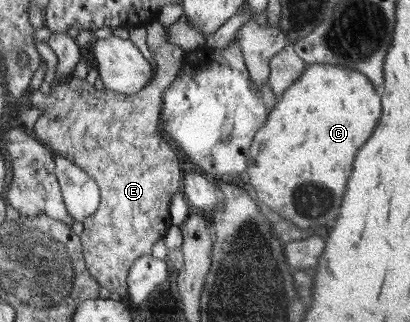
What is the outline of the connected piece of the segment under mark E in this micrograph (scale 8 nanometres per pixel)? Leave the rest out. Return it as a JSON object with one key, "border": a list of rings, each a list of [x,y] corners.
{"border":[[[155,22],[148,27],[148,45],[150,46],[151,52],[153,52],[153,61],[155,63],[155,74],[151,78],[151,82],[141,91],[134,95],[124,95],[123,93],[118,93],[117,91],[103,88],[97,90],[94,85],[89,84],[87,80],[74,77],[63,79],[61,82],[54,82],[52,84],[52,92],[48,95],[37,94],[33,101],[33,106],[41,108],[44,110],[42,115],[37,119],[35,127],[36,137],[40,142],[49,146],[52,150],[56,150],[58,155],[69,159],[71,162],[75,163],[79,168],[84,169],[84,171],[97,181],[97,185],[101,190],[101,205],[97,213],[87,219],[83,224],[84,230],[80,234],[80,238],[83,244],[83,249],[85,252],[85,260],[89,272],[100,282],[100,286],[108,289],[109,292],[116,292],[121,296],[125,296],[128,293],[128,276],[130,275],[131,267],[133,263],[142,256],[153,254],[153,246],[163,239],[163,236],[167,234],[169,226],[171,226],[171,203],[173,203],[173,197],[179,193],[179,190],[183,189],[183,182],[185,176],[185,163],[181,157],[181,154],[177,148],[175,148],[173,142],[169,140],[163,130],[161,130],[162,125],[162,110],[164,109],[164,95],[166,90],[173,84],[180,70],[185,65],[187,52],[184,48],[179,45],[169,43],[166,40],[167,29],[165,25],[160,22]]]}

